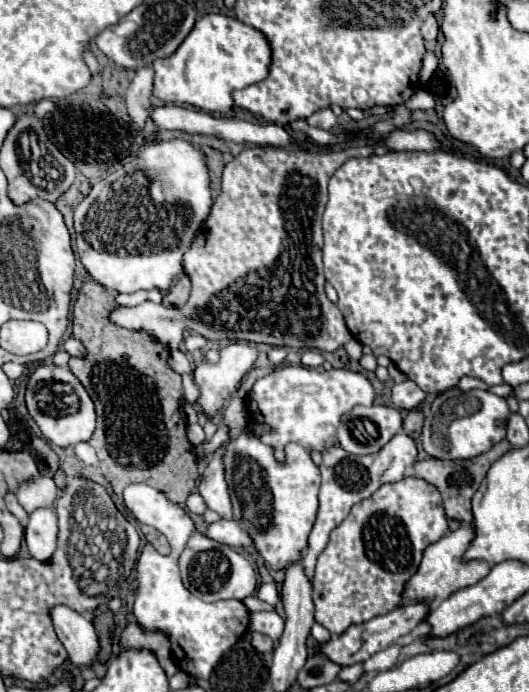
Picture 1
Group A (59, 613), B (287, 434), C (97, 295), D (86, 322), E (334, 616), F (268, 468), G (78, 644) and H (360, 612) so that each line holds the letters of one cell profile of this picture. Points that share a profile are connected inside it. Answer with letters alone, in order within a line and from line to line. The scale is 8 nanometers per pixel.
A G
B
C D
E H
F

